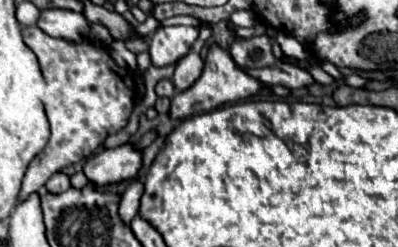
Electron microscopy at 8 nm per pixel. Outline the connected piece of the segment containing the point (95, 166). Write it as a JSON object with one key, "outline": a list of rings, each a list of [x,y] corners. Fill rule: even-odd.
{"outline":[[[130,144],[102,150],[100,154],[84,162],[82,172],[90,184],[110,184],[118,180],[128,180],[138,174],[142,166],[142,152],[134,150]]]}

